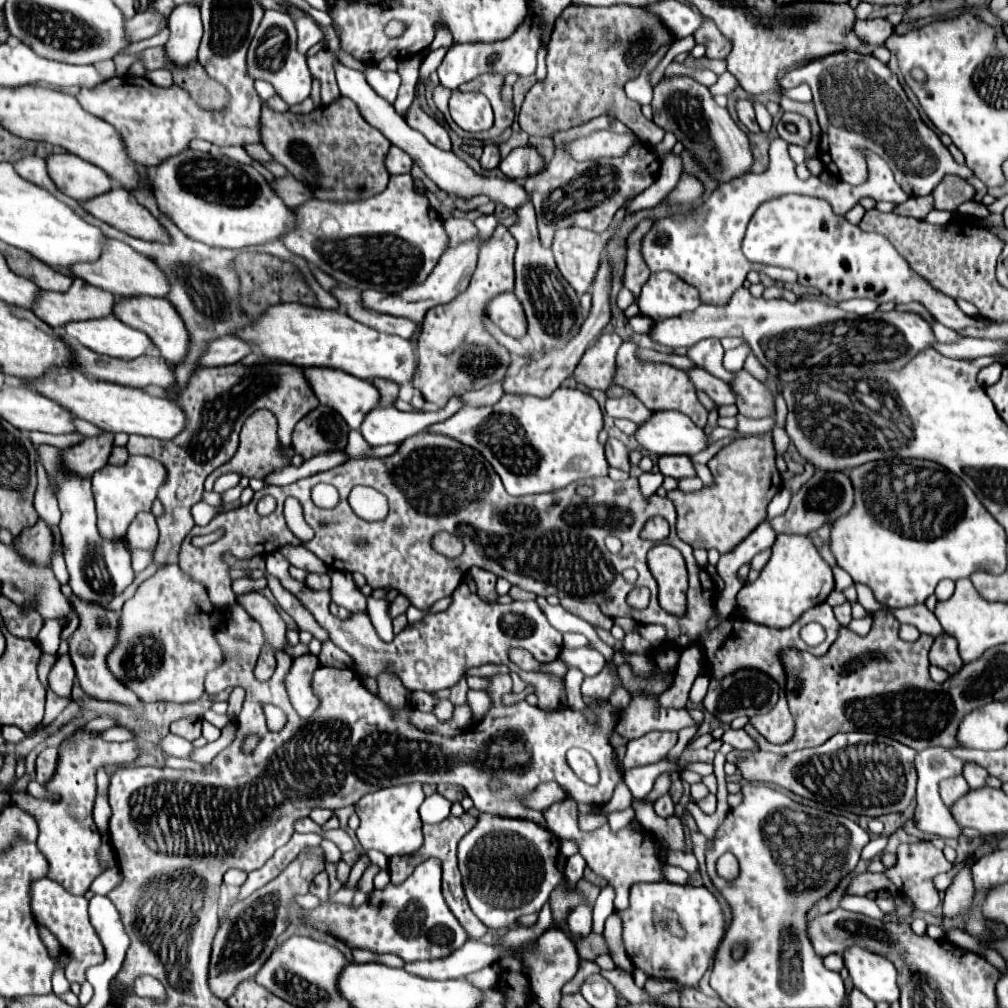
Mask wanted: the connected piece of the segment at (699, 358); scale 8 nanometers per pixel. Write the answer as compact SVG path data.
M707 338L699 344L695 344L689 354L687 354L699 368L707 370L709 374L730 383L734 379L734 374L723 368L722 356L723 346L717 338Z

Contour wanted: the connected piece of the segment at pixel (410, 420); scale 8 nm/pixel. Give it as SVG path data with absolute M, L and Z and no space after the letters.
M453 396L443 410L435 412L401 412L393 406L375 408L363 420L361 434L371 446L401 444L405 438L423 432L427 426L451 418L463 406L461 396Z

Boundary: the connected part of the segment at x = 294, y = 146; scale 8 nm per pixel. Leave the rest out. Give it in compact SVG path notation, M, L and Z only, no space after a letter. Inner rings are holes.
M341 96L329 106L319 106L309 114L275 112L265 102L259 118L259 134L267 152L283 164L291 176L307 182L317 200L349 202L377 194L387 186L389 172L385 158L391 142L373 128L359 112L355 102Z

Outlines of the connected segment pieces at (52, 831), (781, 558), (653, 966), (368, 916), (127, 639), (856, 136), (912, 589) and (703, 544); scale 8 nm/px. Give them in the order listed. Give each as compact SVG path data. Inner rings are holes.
M75 732L65 738L59 750L59 764L55 776L47 782L47 788L61 796L59 802L37 800L29 794L11 794L11 804L35 816L39 824L37 846L43 850L49 862L49 878L59 882L71 894L85 894L93 880L105 870L99 862L101 836L93 822L93 800L95 800L95 772L99 766L107 764L127 764L139 756L135 742L103 742L97 732L85 734Z
M779 534L771 558L761 570L759 578L743 586L737 594L737 608L743 610L745 620L753 624L763 624L771 628L789 628L793 626L809 608L823 604L823 600L835 588L831 566L821 558L817 546L809 536L799 534Z
M637 882L631 886L631 906L619 916L623 918L625 950L637 968L643 968L647 976L677 980L693 988L715 960L725 934L721 904L705 886Z
M429 858L415 868L415 872L399 886L389 884L385 890L375 890L361 908L347 908L333 904L327 898L329 880L327 872L313 878L309 892L321 900L317 910L305 914L305 922L315 930L339 936L349 948L371 950L377 954L391 952L403 958L403 962L439 960L453 954L467 942L465 930L461 930L457 918L447 908L441 894L441 866L437 858Z
M167 564L139 584L133 598L123 604L117 644L107 656L107 668L143 702L196 701L205 693L207 672L225 662L225 652L215 636L223 618L223 610L211 604L201 582L183 572L179 564Z
M841 52L825 58L817 58L797 70L785 72L779 80L783 90L807 84L813 92L813 104L821 124L819 158L827 172L831 172L841 182L851 186L865 184L869 178L869 168L865 152L873 150L895 174L897 184L913 196L927 196L941 182L945 174L955 174L965 180L973 178L975 172L957 164L951 152L941 144L939 136L921 120L917 108L905 96L897 76L887 64L879 62L871 54ZM899 152L911 156L901 160Z
M891 458L891 460L875 460L875 462L867 462L861 464L857 468L851 470L851 480L855 486L855 506L851 510L851 514L839 518L839 522L833 522L831 528L831 552L837 560L837 564L851 574L853 582L861 582L865 586L869 586L875 594L875 600L881 604L887 604L889 608L905 608L905 606L915 606L915 604L923 604L933 592L935 586L943 580L943 578L969 578L973 572L987 572L993 576L1003 574L1003 570L1007 568L1007 536L1003 526L985 510L985 506L977 500L977 496L973 494L973 490L953 472L949 472L947 468L943 468L937 462L929 462L929 460L901 460L901 458Z
M771 434L741 438L721 448L709 460L709 468L715 476L715 484L711 488L703 488L691 494L683 494L679 490L673 490L667 494L667 498L677 508L677 536L693 548L703 548L703 550L715 548L719 554L733 552L733 548L741 544L759 526L759 522L763 522L763 518L767 518L767 504L781 490L781 474L775 468L775 454L777 452L775 452Z

